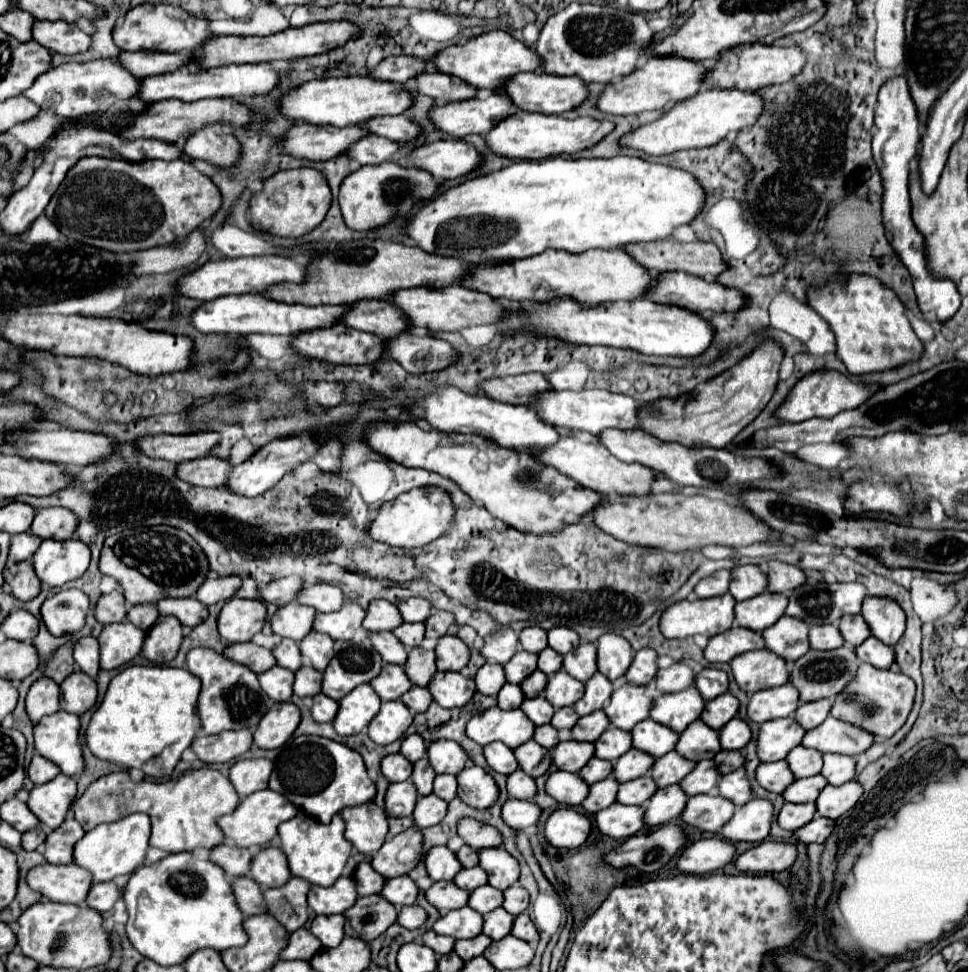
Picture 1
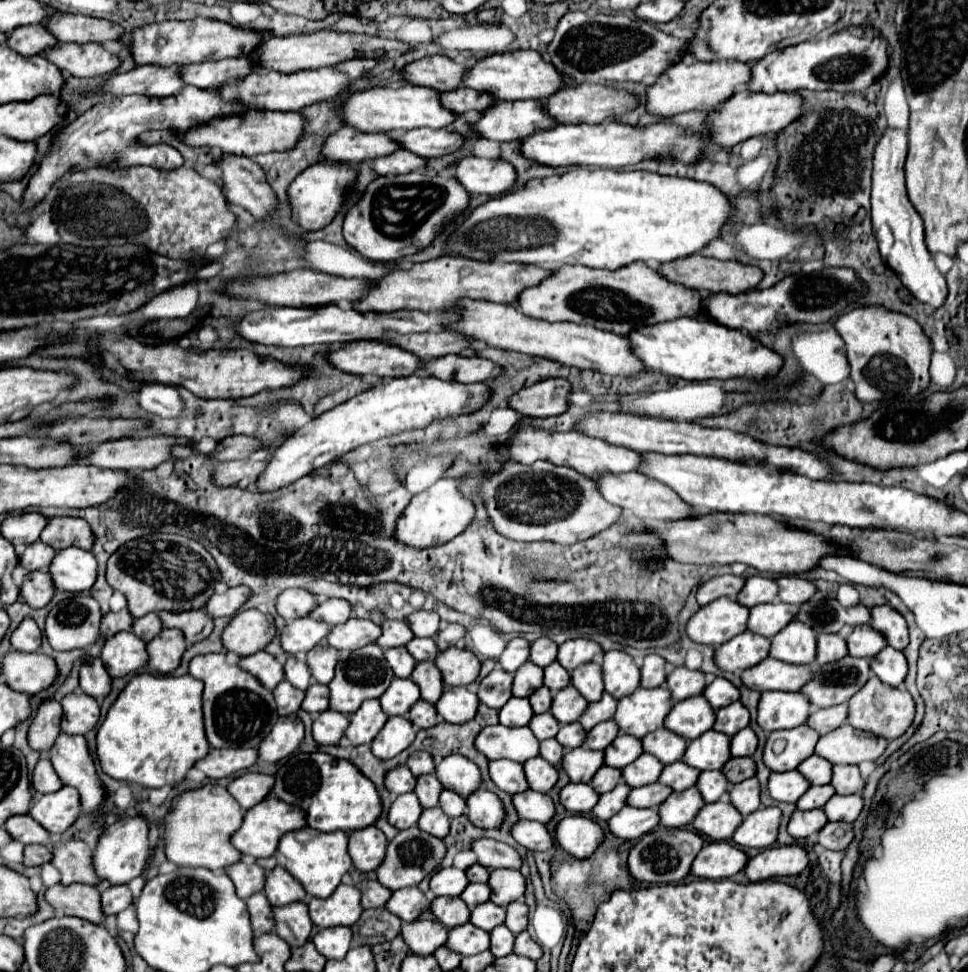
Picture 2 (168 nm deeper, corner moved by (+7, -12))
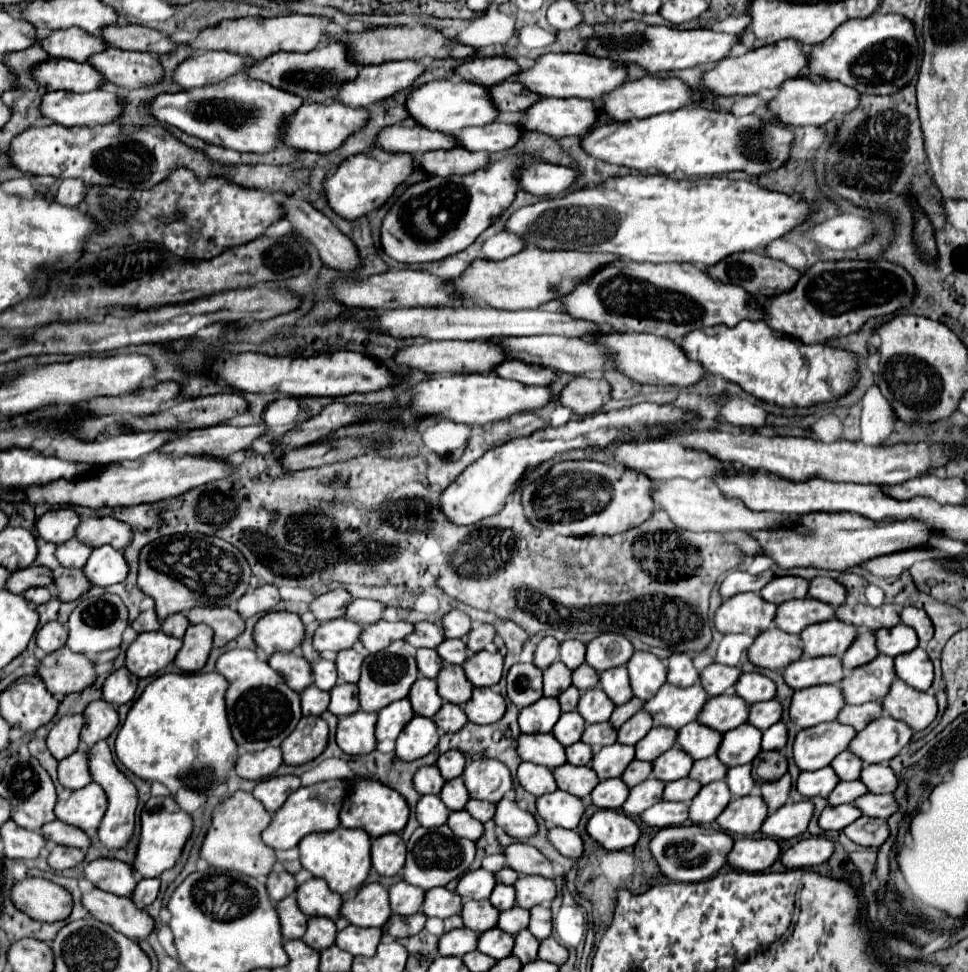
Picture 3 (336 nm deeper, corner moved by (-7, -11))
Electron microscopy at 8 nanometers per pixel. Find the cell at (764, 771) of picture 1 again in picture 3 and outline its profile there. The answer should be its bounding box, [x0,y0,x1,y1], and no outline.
[796,766,840,798]

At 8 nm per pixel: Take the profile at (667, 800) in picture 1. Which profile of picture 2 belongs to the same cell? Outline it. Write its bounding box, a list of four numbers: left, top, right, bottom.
[660,787,704,829]

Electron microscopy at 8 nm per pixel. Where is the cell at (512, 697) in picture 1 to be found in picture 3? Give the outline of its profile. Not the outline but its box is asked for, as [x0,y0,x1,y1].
[518,698,562,734]

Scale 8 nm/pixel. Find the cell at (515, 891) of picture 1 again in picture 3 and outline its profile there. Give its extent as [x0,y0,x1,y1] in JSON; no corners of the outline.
[528,904,552,940]

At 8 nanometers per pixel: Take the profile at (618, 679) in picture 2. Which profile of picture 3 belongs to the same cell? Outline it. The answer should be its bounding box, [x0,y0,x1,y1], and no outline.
[626,652,666,702]

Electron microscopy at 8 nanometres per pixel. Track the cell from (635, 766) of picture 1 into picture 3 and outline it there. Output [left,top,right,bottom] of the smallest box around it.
[652,748,692,782]

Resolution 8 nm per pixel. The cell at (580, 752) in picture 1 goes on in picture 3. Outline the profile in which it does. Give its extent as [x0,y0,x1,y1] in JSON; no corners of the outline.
[592,744,634,780]

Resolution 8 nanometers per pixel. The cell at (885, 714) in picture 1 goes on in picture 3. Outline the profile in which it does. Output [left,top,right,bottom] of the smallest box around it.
[882,678,936,730]

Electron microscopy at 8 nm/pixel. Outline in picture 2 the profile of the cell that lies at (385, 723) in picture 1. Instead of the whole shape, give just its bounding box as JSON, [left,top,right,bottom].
[372,717,416,759]

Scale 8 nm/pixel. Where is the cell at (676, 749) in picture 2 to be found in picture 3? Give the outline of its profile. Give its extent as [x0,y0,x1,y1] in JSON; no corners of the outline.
[676,722,722,760]

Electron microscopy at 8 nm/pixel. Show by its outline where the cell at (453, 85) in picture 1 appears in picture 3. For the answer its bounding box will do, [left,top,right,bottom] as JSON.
[488,80,538,112]

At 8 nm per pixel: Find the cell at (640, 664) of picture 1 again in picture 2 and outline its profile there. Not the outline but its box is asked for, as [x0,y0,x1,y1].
[642,655,666,687]

